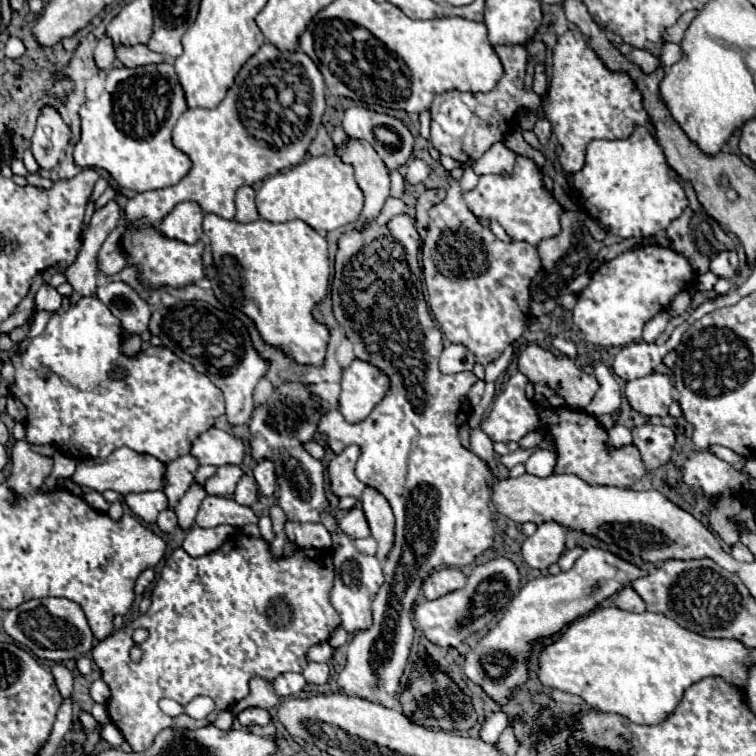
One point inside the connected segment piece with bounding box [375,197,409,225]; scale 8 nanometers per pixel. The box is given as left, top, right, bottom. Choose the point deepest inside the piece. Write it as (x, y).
(393, 207)

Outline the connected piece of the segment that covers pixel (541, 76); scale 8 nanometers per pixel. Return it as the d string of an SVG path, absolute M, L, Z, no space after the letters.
M537 65L537 67L535 67L533 91L535 91L537 95L545 95L545 93L547 93L547 75L545 75L545 67L543 67L543 65Z

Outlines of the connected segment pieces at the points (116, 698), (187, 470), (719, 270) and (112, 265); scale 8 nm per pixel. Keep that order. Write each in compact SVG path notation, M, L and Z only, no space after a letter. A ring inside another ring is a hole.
M231 535L217 551L203 557L191 557L181 547L175 549L153 587L147 613L139 615L129 627L109 635L93 649L93 659L103 673L103 681L111 687L111 699L107 703L109 717L121 729L133 751L141 753L149 749L153 739L167 727L199 729L211 725L221 711L231 709L249 695L247 683L253 677L273 683L281 673L301 673L309 663L309 647L325 643L341 625L337 611L329 603L329 589L333 587L329 557L331 549L299 549L291 557L273 557L263 537L255 539L247 535ZM139 627L149 631L149 639L141 643L143 659L133 663L129 649L135 645L133 631ZM197 695L207 695L217 705L205 721L191 719L189 715L169 717L159 709L159 699L163 697L187 705Z
M183 455L181 459L175 459L173 463L165 465L165 483L163 483L163 493L169 499L169 509L177 505L181 495L189 489L193 483L193 475L197 471L199 463L191 455Z
M723 251L723 253L715 255L713 261L711 261L711 271L717 277L733 279L739 273L739 257L737 257L737 253L735 251Z
M123 225L115 227L115 229L111 231L111 235L107 237L107 241L101 245L99 253L97 253L97 269L99 269L99 273L103 273L105 277L111 277L111 275L119 273L119 271L127 265L125 253L117 247L123 231L125 231Z

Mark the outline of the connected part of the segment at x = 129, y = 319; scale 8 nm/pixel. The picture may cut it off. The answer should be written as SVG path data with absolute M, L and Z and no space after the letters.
M111 281L97 289L97 297L121 321L123 341L131 335L141 335L147 331L147 323L151 317L149 305L127 283Z

